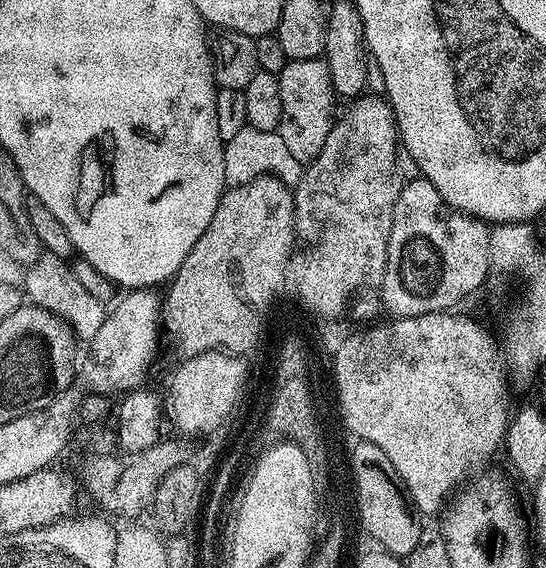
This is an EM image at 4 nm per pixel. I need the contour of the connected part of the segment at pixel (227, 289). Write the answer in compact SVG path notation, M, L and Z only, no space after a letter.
M260 176L259 178L247 182L246 184L240 184L234 188L226 187L225 193L221 195L221 201L219 206L215 206L215 215L211 218L210 224L207 225L207 230L203 230L203 234L199 237L199 242L195 242L195 246L191 246L191 254L187 254L187 258L183 258L183 266L179 266L177 273L173 275L173 279L168 281L167 287L163 292L163 303L159 308L159 320L165 328L169 331L169 336L173 339L173 344L182 352L181 356L188 358L191 356L199 356L204 352L219 352L221 349L221 342L227 342L227 326L229 326L229 314L239 314L237 310L241 308L239 304L243 304L243 310L245 308L245 302L239 302L239 286L247 286L251 284L253 280L263 280L263 282L275 282L281 281L281 269L282 264L285 263L285 256L288 250L285 250L287 242L295 236L293 230L293 192L291 191L290 185L283 184L276 180L273 176Z

